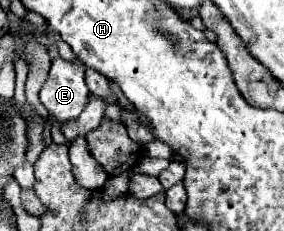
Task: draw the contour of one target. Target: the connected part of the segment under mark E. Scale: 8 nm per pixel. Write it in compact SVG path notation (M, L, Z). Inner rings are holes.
M53 58L47 82L39 92L41 104L59 120L67 122L77 118L89 102L89 88L85 84L85 70L87 66L75 60Z

